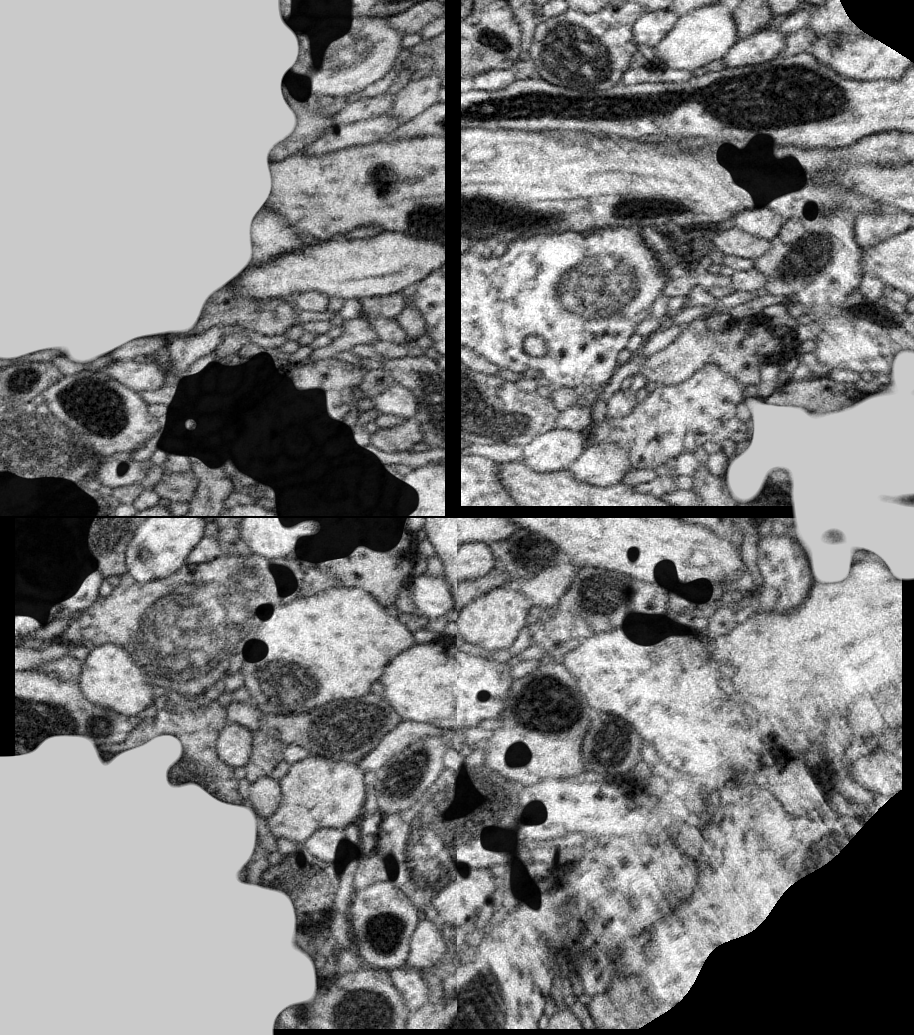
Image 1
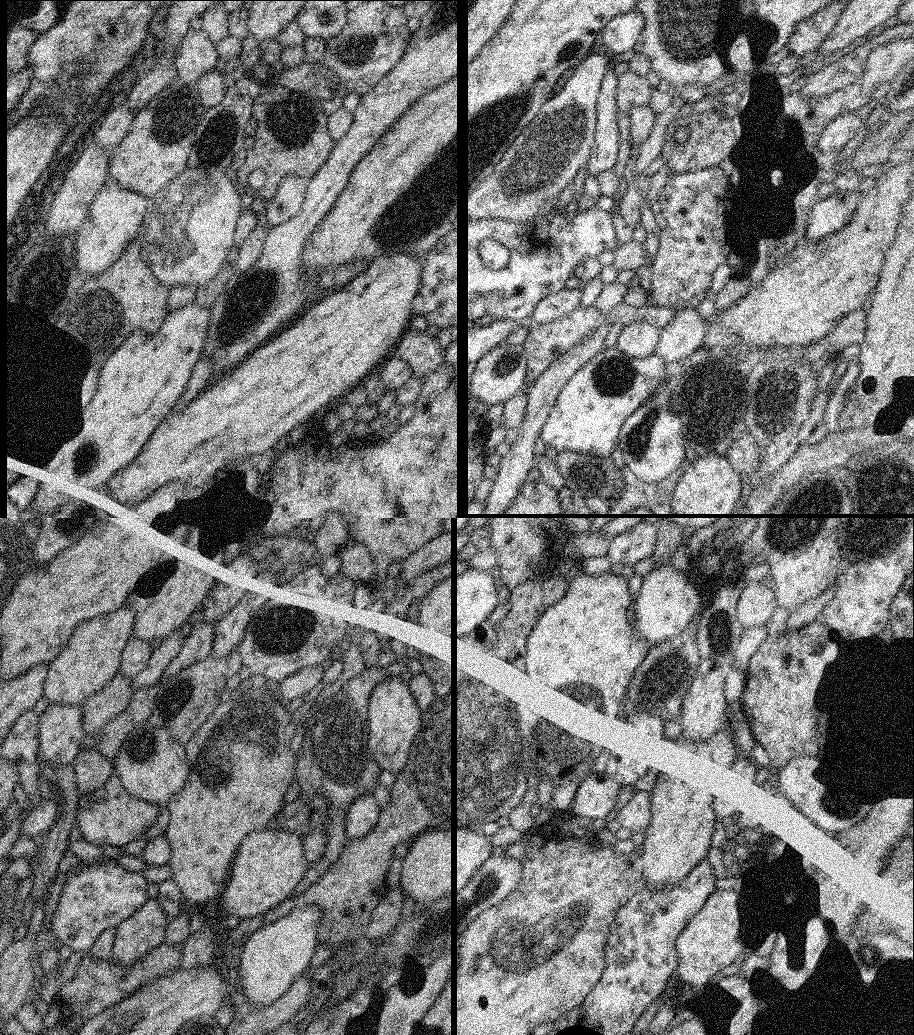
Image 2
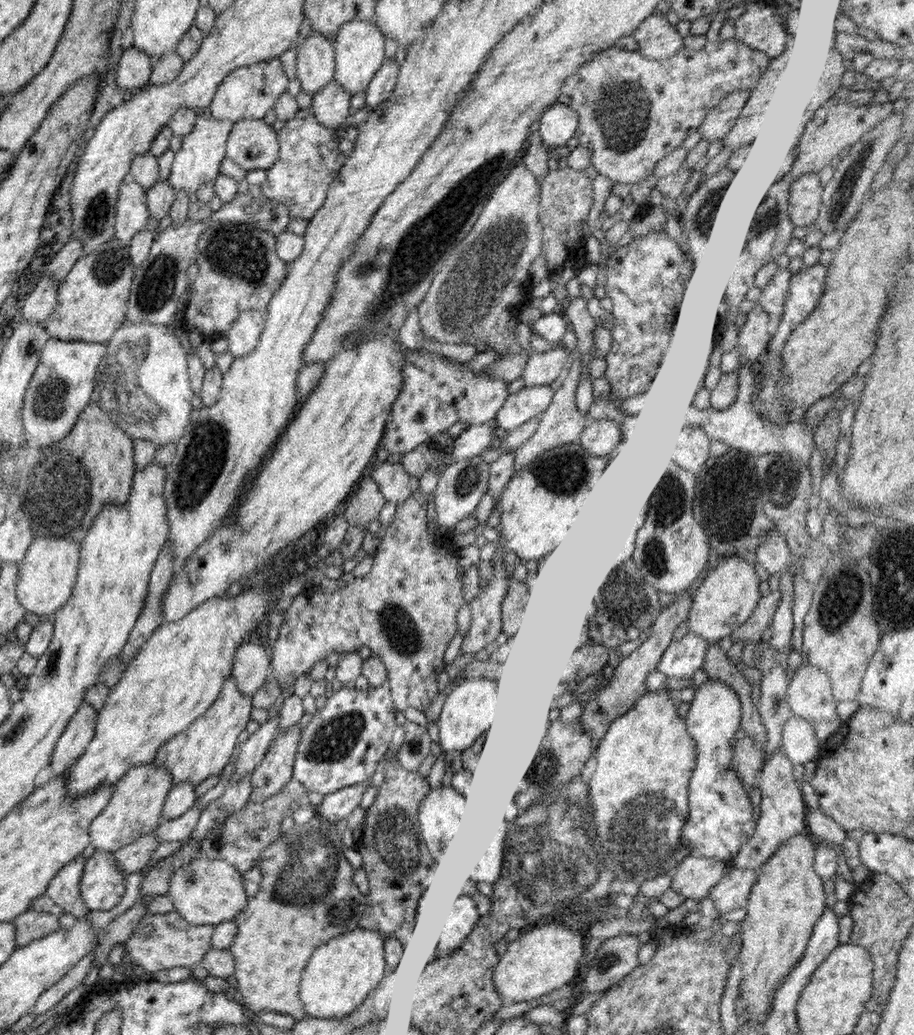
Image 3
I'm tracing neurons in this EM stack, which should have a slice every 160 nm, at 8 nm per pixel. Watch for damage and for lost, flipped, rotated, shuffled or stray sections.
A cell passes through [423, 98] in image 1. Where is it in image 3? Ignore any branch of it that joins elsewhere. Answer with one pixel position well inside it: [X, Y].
[244, 336]

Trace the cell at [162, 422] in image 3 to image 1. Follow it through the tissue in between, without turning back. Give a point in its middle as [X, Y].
[340, 56]

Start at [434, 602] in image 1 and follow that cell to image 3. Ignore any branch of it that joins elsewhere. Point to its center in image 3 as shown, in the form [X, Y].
[683, 659]

